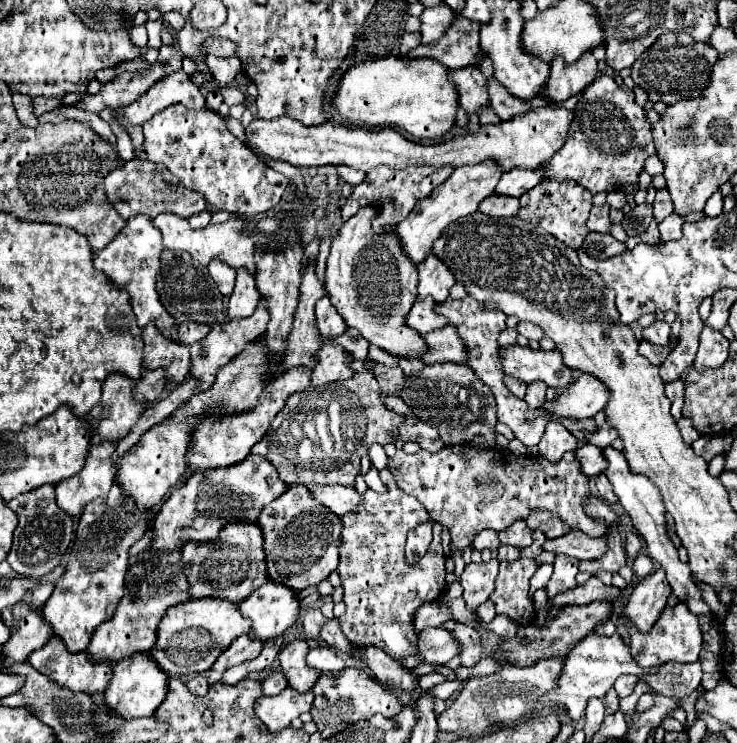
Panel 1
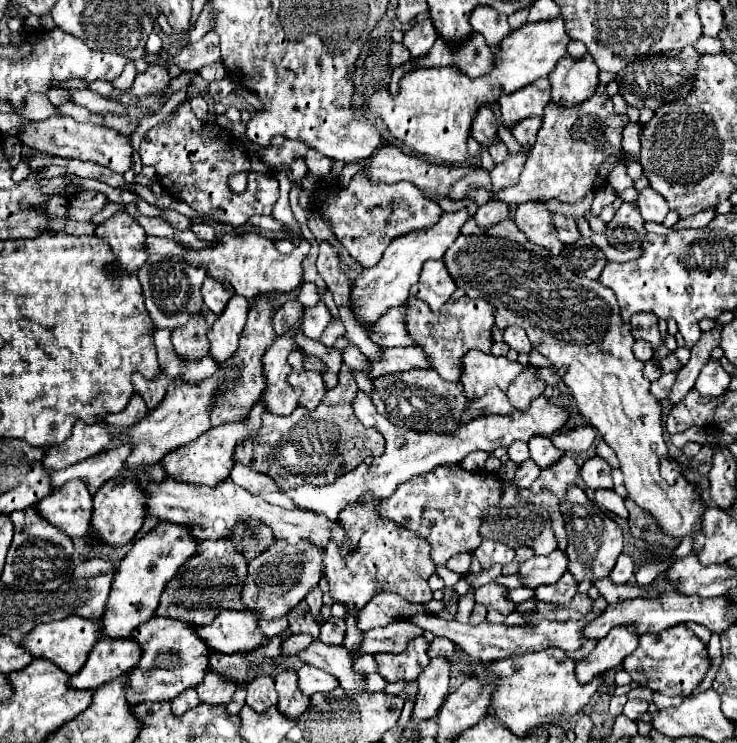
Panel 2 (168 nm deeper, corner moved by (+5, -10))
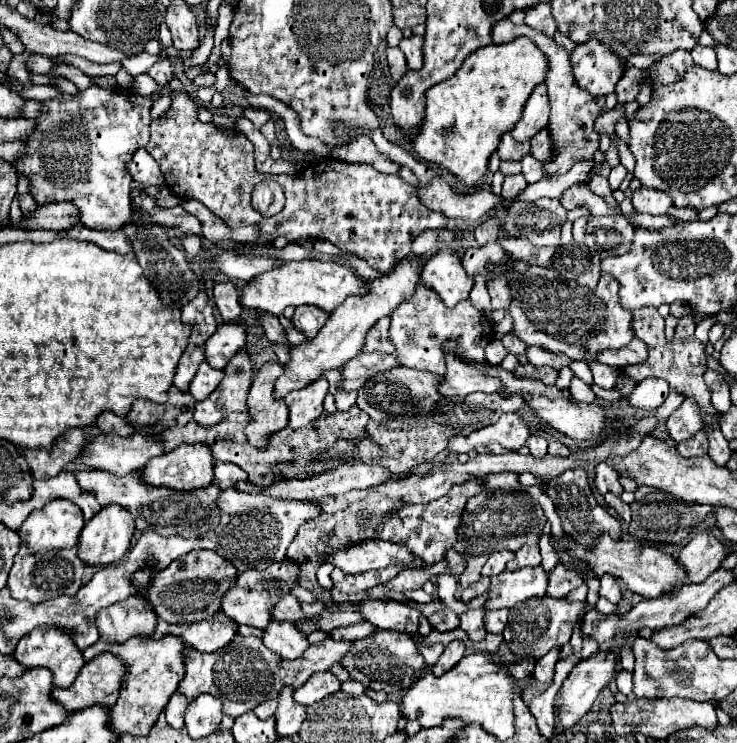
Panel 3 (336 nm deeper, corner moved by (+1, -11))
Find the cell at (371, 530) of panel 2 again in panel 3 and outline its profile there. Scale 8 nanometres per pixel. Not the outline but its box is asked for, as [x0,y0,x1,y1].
[331,564,405,593]

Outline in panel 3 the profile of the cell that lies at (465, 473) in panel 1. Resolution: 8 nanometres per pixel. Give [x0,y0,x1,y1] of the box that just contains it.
[375,482,473,564]

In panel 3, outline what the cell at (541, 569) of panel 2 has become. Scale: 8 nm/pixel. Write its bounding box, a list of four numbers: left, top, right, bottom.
[485,566,549,608]

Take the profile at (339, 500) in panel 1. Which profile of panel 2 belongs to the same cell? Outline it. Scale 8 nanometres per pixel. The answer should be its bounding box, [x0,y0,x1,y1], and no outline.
[231,463,293,509]

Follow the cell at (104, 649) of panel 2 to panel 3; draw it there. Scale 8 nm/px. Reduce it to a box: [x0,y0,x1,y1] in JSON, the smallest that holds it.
[55,652,125,712]

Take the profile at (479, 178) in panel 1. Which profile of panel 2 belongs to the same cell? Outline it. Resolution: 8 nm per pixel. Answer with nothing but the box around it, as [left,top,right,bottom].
[351,209,469,325]

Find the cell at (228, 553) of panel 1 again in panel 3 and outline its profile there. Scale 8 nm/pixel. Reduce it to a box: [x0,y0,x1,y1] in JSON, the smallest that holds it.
[145,550,237,624]

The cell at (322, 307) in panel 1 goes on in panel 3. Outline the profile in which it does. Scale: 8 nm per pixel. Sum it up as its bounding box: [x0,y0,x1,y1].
[293,306,331,338]

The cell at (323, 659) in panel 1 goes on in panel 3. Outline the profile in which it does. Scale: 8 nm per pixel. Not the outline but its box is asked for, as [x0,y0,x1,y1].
[295,670,341,706]

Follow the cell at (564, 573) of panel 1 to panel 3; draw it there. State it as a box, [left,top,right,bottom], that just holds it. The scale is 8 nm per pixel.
[547,564,583,598]

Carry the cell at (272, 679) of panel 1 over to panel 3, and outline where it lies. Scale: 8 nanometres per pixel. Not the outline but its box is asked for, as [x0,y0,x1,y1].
[253,700,277,718]

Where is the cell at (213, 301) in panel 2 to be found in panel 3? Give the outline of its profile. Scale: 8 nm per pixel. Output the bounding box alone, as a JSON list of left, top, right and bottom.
[213,282,241,322]

